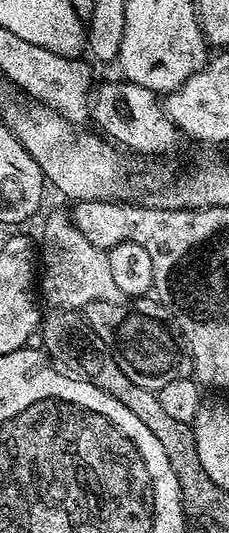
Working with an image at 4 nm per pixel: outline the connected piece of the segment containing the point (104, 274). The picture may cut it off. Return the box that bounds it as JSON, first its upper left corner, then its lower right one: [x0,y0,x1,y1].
[38,211,126,310]

